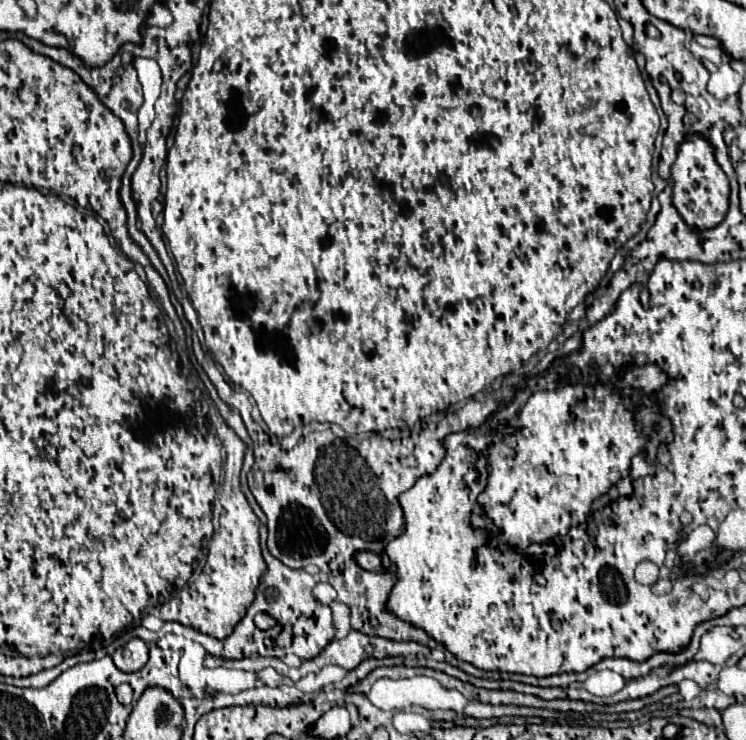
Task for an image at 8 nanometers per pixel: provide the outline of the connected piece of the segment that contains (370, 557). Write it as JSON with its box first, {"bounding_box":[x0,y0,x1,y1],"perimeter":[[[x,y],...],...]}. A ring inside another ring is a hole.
{"bounding_box":[355,553,381,571],"perimeter":[[[357,553],[355,559],[367,571],[379,571],[381,569],[381,559],[377,555],[373,555],[373,553]]]}

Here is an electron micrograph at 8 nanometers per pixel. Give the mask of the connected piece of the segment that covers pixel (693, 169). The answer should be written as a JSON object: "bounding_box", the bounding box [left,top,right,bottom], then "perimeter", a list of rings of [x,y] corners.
{"bounding_box":[671,135,729,229],"perimeter":[[[691,135],[679,147],[677,161],[671,167],[673,175],[673,205],[683,215],[685,223],[695,229],[710,229],[725,219],[729,209],[729,181],[723,169],[715,161],[713,147],[701,135]]]}

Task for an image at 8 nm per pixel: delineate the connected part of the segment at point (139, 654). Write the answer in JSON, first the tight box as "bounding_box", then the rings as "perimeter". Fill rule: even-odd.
{"bounding_box":[113,639,149,673],"perimeter":[[[131,639],[125,647],[113,653],[113,663],[117,665],[117,669],[125,673],[133,673],[147,663],[147,657],[149,657],[147,645],[141,639]]]}

